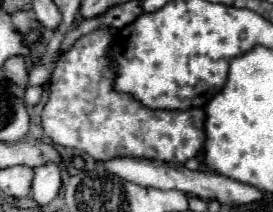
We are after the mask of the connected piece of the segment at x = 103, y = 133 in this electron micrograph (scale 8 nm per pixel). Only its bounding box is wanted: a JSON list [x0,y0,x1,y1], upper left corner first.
[42,26,206,164]

